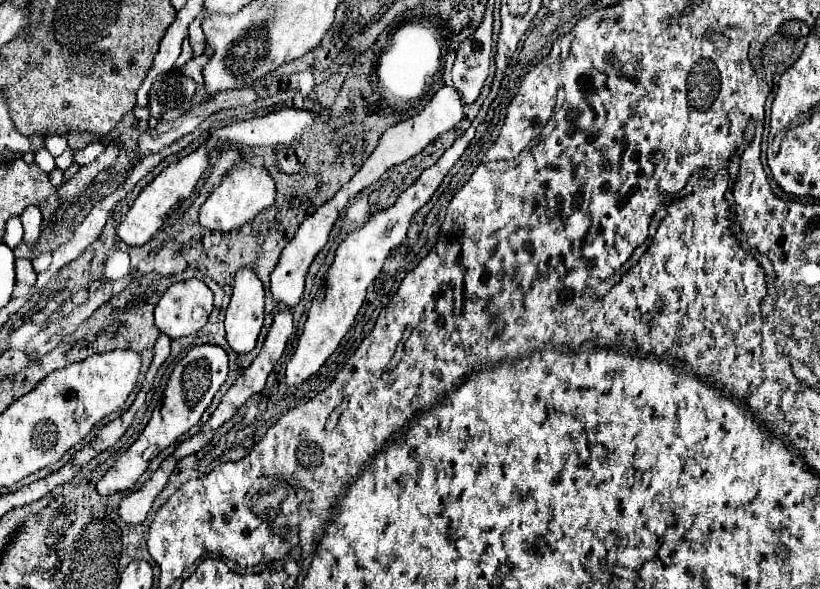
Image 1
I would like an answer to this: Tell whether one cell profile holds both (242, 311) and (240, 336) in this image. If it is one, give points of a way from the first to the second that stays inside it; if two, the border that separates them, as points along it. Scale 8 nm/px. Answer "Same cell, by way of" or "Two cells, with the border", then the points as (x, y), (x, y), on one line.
Same cell, by way of (241, 324)

